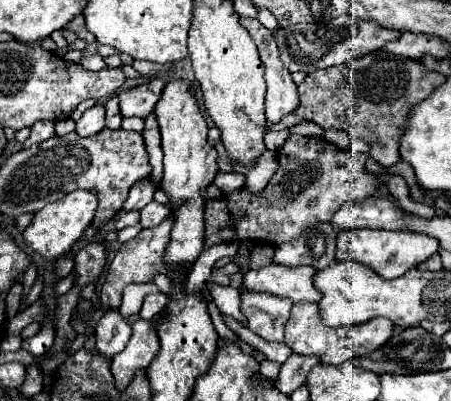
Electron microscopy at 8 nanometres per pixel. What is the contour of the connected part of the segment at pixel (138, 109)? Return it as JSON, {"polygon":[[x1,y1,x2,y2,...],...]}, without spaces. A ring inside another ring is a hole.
{"polygon":[[150,79,138,87,122,91,118,95,122,117,148,117,160,99,162,87,164,87,162,79]]}

